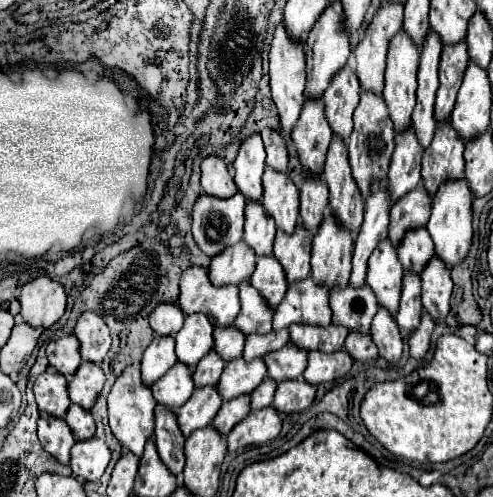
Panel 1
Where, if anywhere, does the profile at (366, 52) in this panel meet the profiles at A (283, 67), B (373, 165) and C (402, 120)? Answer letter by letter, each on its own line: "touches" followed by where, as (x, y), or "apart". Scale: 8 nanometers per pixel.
A: apart
B: touches (371, 92)
C: touches (386, 62)

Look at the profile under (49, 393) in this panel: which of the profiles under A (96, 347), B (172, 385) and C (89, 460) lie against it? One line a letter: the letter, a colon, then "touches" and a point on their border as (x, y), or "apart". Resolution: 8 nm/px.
A: apart
B: apart
C: apart

